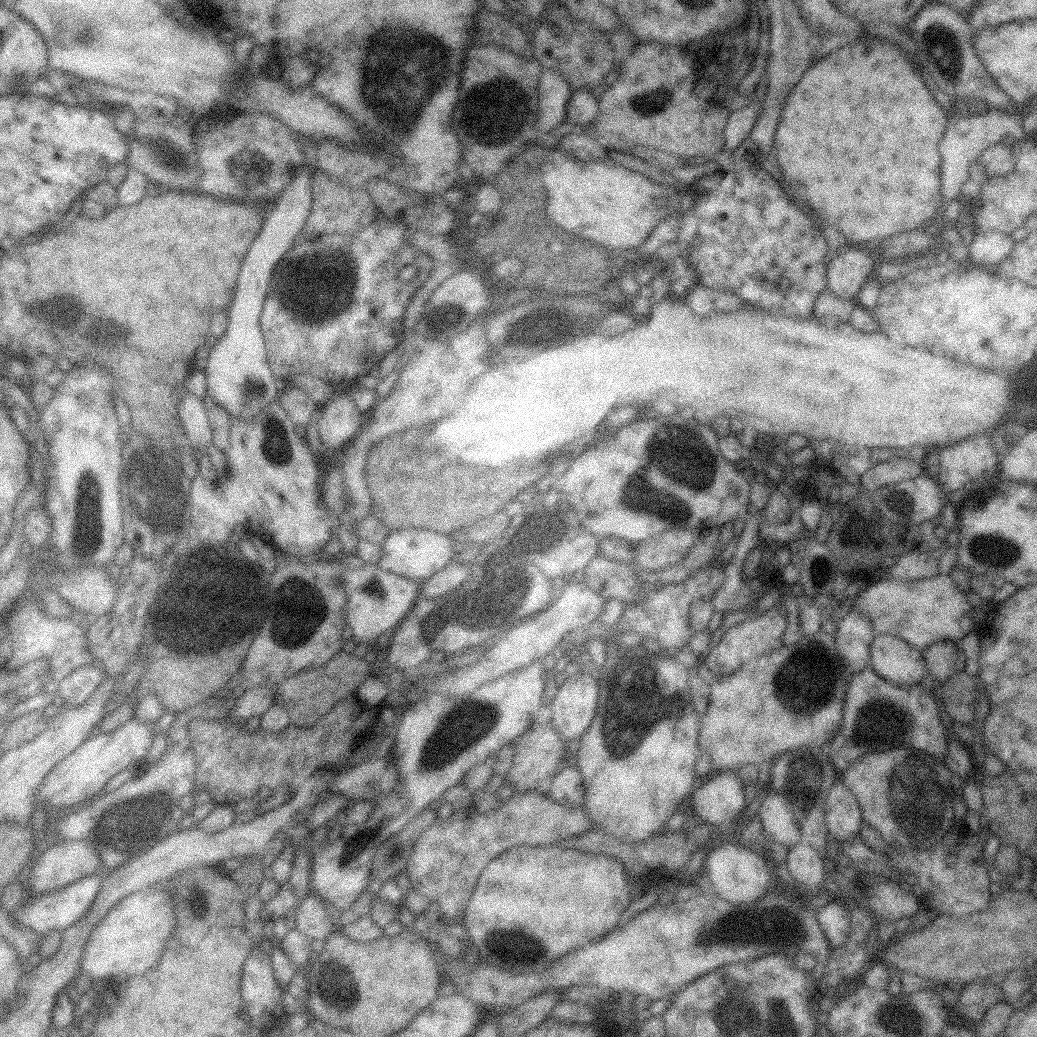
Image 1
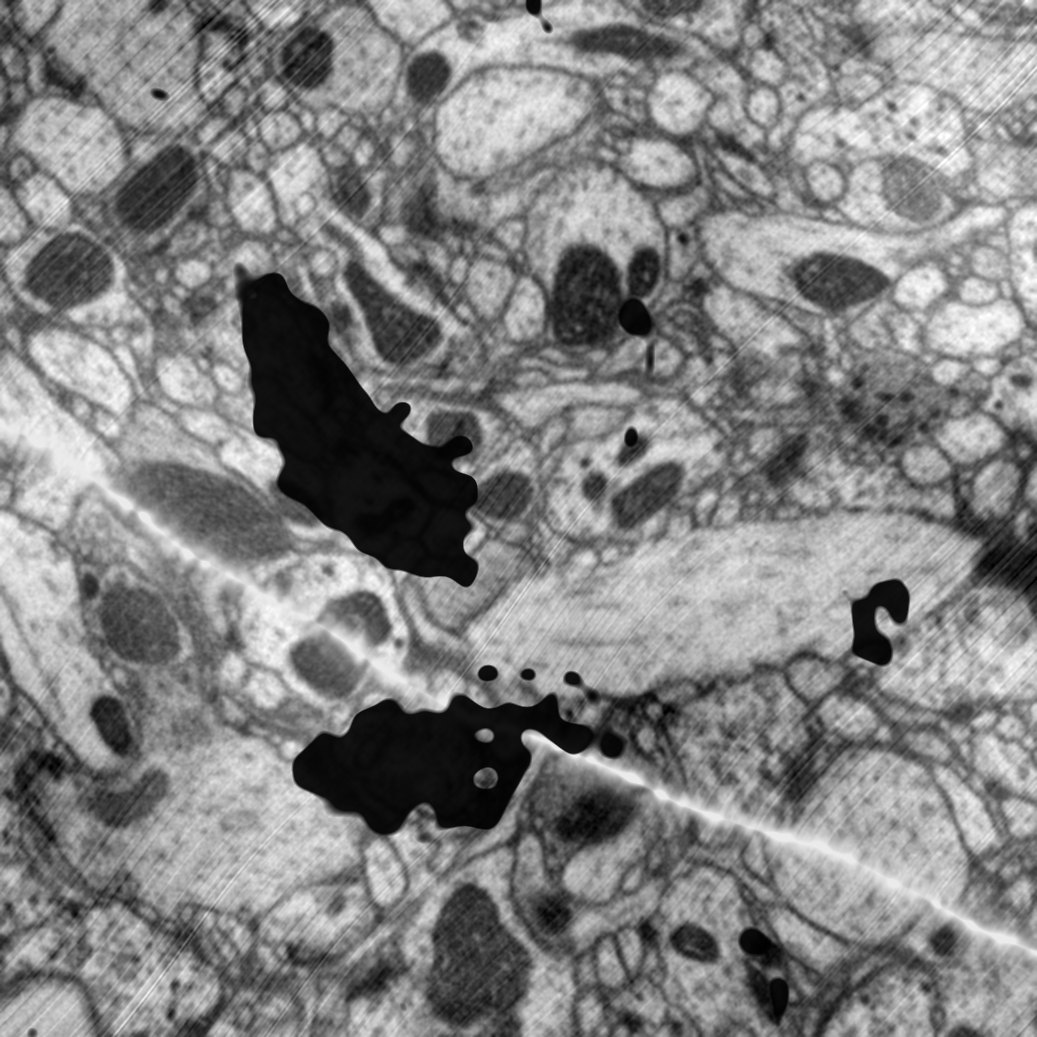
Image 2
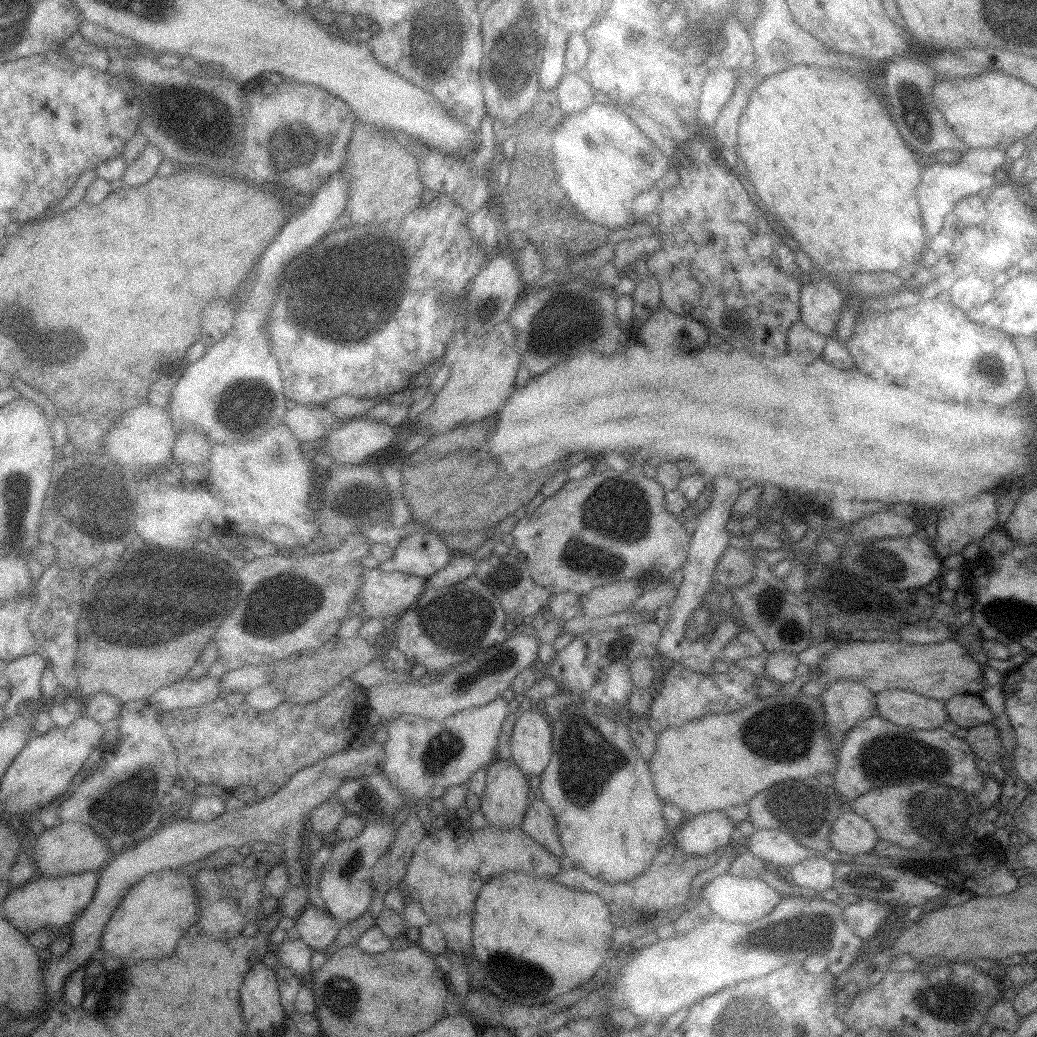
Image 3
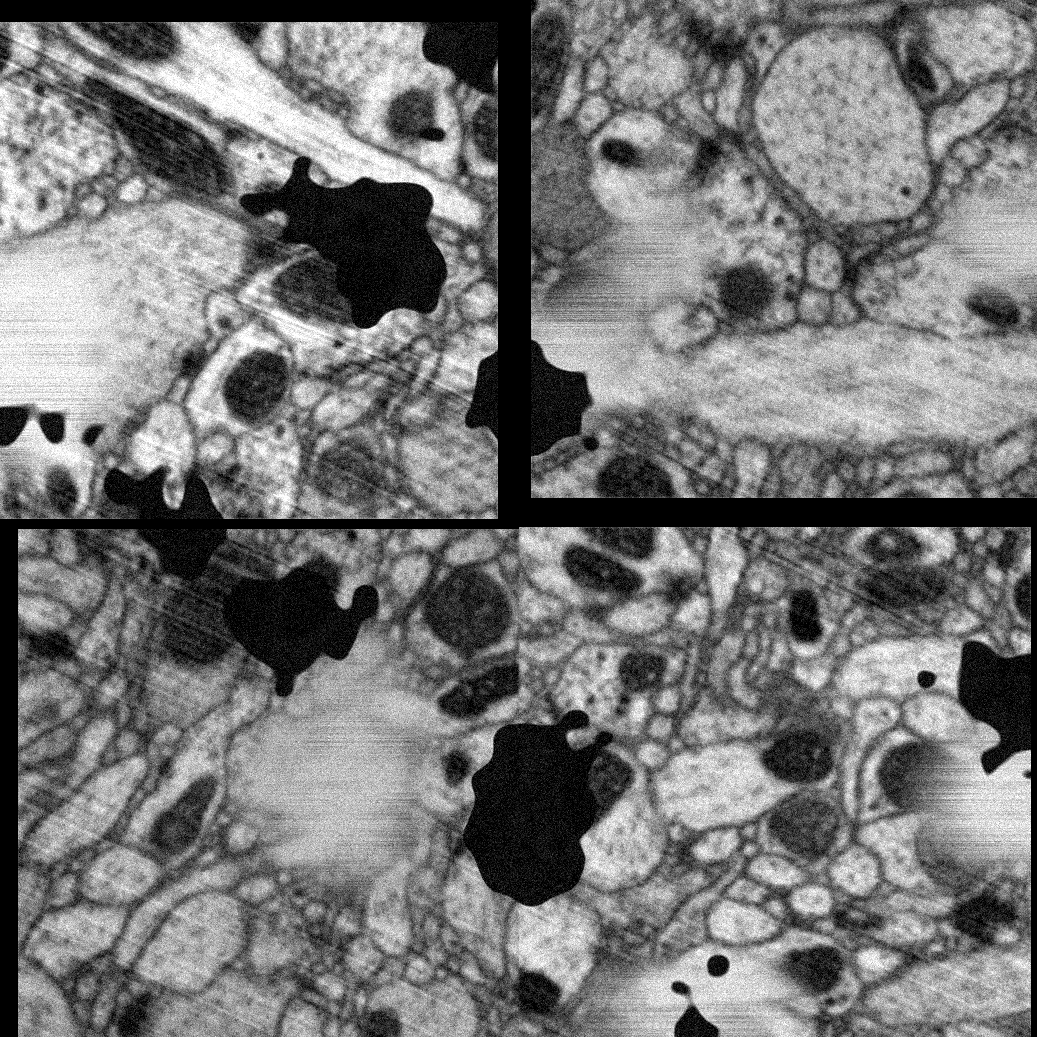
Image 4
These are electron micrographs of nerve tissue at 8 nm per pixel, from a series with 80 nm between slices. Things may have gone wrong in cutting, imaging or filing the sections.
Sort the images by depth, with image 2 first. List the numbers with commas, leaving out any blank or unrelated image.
2, 1, 3, 4

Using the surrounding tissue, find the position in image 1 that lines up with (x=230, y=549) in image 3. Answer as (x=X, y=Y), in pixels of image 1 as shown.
(x=258, y=551)

